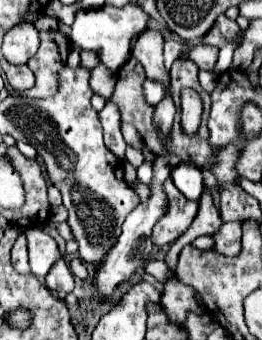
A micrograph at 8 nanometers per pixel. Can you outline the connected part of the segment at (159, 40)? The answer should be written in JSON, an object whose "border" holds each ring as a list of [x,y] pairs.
{"border":[[[159,31],[141,33],[133,43],[131,55],[145,67],[149,79],[165,81],[169,89],[169,75],[163,67],[163,35]]]}

